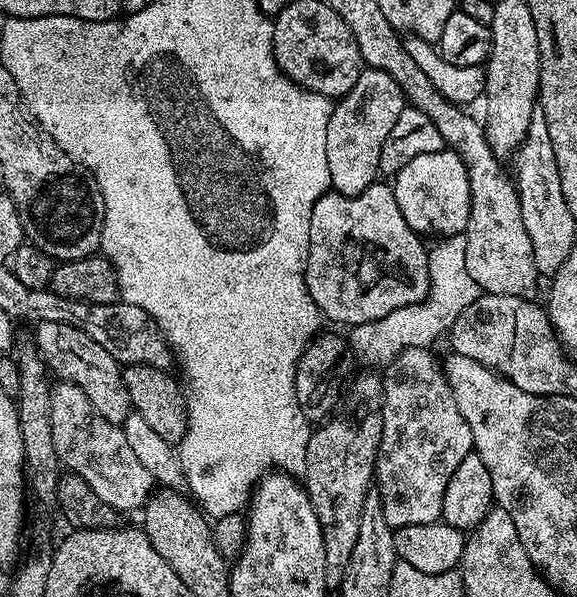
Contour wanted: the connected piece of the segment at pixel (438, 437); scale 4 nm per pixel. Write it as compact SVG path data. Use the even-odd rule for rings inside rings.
M429 348L406 349L395 355L381 374L382 438L378 459L374 463L374 475L376 492L384 507L384 519L388 519L390 528L395 531L413 525L433 525L441 518L448 479L452 479L452 471L460 467L460 462L474 447L474 436L464 415L460 415L460 407L456 407L456 399L452 399L440 361L430 352Z

